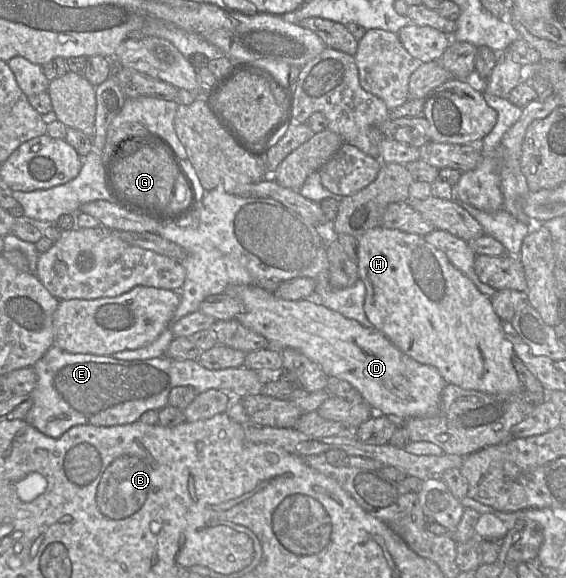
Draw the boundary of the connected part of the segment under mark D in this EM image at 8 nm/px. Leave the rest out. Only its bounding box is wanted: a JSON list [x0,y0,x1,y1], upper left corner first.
[223,285,447,422]

